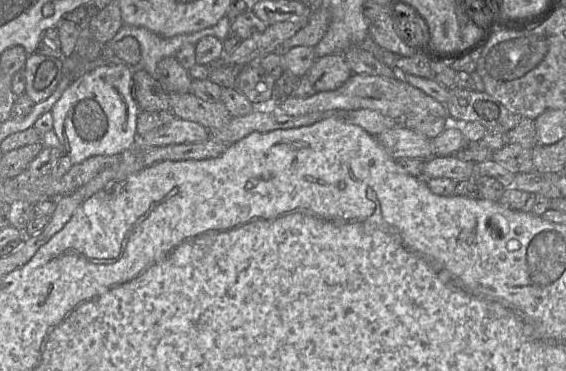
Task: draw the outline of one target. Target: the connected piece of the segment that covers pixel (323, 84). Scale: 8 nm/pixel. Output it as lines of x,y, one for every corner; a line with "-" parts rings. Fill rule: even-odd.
329,54
316,59
305,75
316,92
341,87
353,74
342,54

